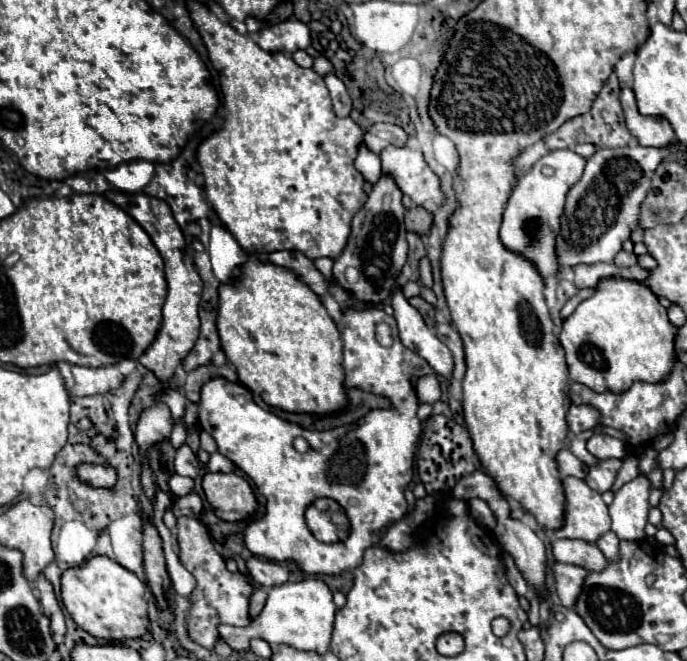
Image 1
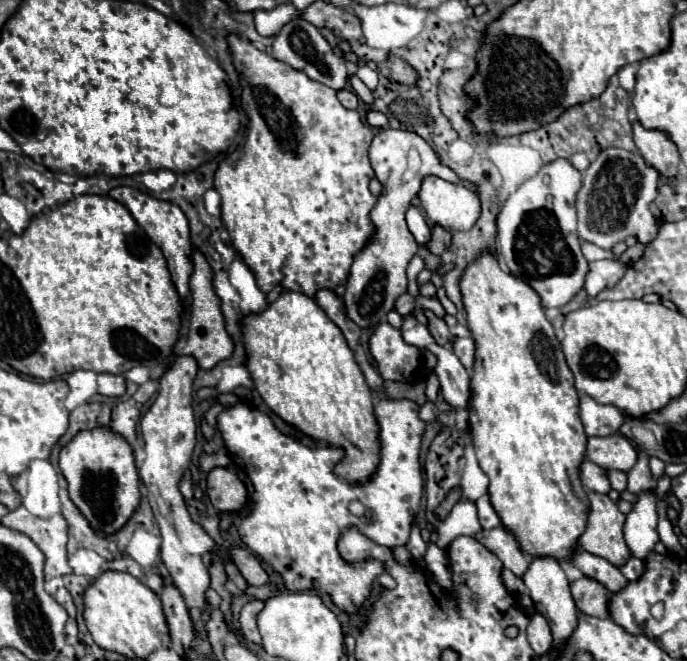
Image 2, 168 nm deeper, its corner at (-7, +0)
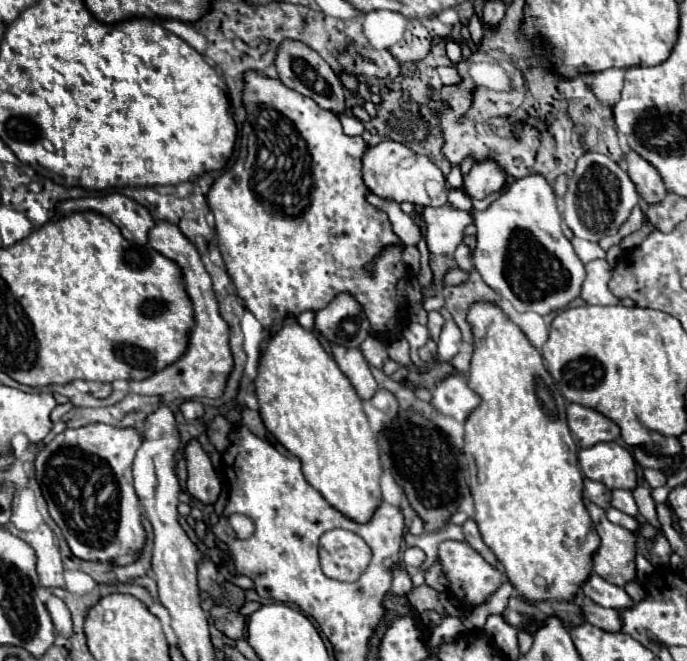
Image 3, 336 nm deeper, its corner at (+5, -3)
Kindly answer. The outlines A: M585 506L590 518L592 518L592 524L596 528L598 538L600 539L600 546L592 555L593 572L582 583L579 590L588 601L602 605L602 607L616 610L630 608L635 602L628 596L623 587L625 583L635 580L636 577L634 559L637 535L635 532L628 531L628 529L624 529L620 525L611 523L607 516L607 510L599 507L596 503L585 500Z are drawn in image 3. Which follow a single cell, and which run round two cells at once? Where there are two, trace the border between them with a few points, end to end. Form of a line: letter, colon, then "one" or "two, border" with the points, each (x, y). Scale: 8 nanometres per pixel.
A: two, border (593, 572), (595, 571), (603, 578), (622, 587)

